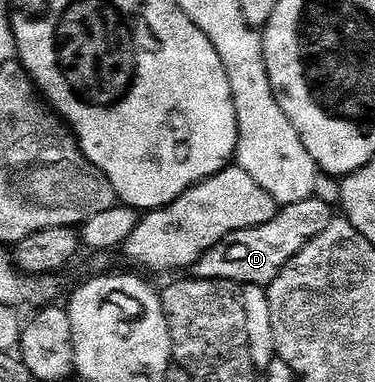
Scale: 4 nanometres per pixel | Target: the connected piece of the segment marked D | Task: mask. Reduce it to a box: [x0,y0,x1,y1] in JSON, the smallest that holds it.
[192,196,335,287]

